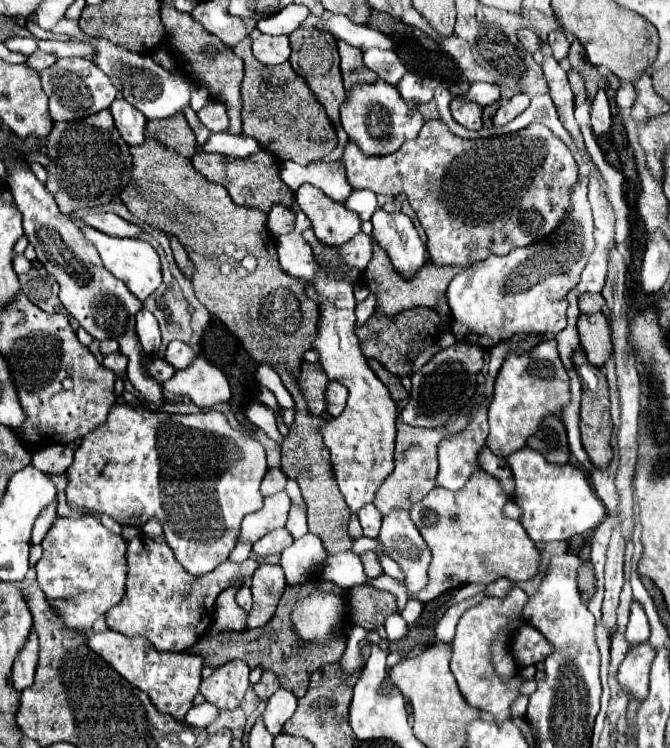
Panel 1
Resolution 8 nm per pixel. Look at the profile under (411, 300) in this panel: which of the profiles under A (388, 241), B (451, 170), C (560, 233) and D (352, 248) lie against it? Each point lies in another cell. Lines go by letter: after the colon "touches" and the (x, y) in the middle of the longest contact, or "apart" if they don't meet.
A: touches (391, 260)
B: touches (446, 264)
C: touches (451, 280)
D: touches (371, 255)

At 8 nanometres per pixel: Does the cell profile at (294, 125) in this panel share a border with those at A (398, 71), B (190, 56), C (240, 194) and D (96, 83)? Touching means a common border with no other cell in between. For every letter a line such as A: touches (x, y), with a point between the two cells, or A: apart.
A: apart
B: touches (240, 87)
C: touches (272, 154)
D: apart

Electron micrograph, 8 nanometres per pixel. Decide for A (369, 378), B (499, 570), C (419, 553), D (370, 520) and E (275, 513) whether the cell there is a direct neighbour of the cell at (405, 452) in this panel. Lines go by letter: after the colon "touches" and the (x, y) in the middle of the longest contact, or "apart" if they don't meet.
A: touches (393, 460)
B: touches (422, 497)
C: touches (396, 510)
D: touches (377, 509)
E: apart

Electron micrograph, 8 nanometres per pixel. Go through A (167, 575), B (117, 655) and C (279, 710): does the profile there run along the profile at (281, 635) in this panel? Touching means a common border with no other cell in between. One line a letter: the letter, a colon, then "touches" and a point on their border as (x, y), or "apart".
A: touches (196, 643)
B: touches (199, 655)
C: touches (291, 692)

